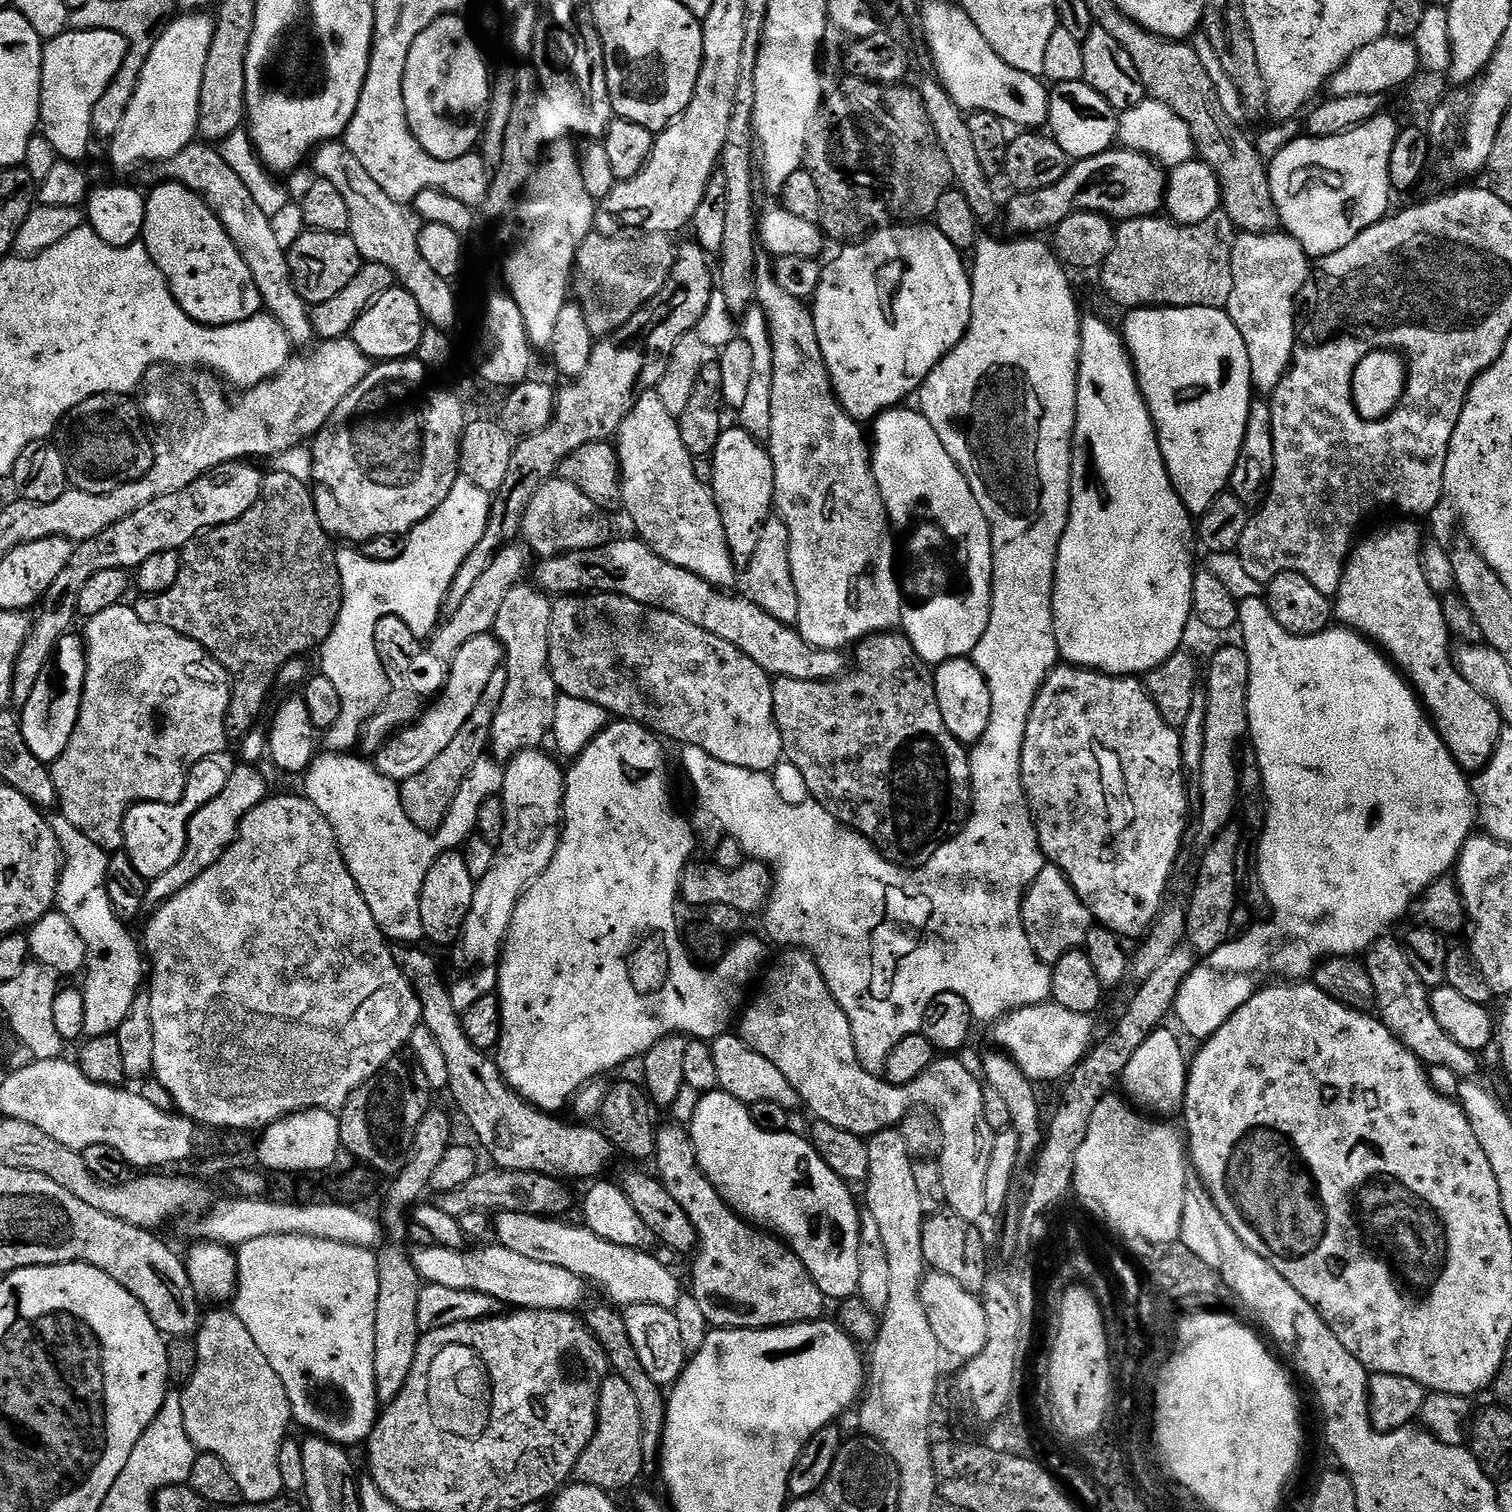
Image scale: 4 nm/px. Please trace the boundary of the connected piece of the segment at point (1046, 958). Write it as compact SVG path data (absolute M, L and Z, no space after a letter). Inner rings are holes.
M1045 863L1044 869L1034 878L1022 902L1022 922L1034 954L1044 964L1054 966L1067 952L1083 949L1094 927L1092 912L1084 905L1066 874L1055 864Z

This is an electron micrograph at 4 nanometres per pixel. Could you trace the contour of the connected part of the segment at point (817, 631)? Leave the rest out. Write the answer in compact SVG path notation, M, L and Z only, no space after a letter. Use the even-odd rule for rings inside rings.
M760 254L756 258L756 304L763 309L764 317L768 320L768 336L772 339L772 422L766 433L766 447L774 462L774 501L775 511L781 520L786 522L786 530L790 530L790 568L794 574L794 590L798 590L798 618L795 627L810 642L819 648L847 649L868 636L878 632L891 632L899 629L904 622L905 593L902 591L902 580L896 577L896 540L888 511L882 502L882 494L878 490L876 475L872 472L872 454L870 440L864 437L864 432L857 420L846 414L846 410L832 389L832 379L828 376L828 367L822 358L822 350L818 346L818 334L814 330L814 318L811 307L805 301L786 294L776 281L774 264L767 255Z

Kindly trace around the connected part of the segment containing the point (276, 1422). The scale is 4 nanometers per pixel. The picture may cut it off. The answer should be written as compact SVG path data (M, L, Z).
M235 1311L212 1312L209 1316L207 1313L200 1321L200 1327L195 1333L194 1339L198 1350L198 1362L194 1374L189 1378L187 1384L183 1385L180 1392L182 1418L186 1422L186 1434L190 1438L190 1442L200 1452L209 1452L218 1458L222 1458L222 1462L226 1462L230 1474L234 1474L234 1482L238 1482L241 1497L247 1503L257 1504L258 1502L270 1502L277 1499L284 1492L282 1473L278 1470L278 1452L282 1450L282 1442L289 1439L288 1427L293 1427L294 1424L290 1398L287 1397L286 1387L279 1378L279 1373L274 1370L274 1366L270 1366L270 1362L266 1362L266 1354L262 1354L262 1350L258 1350L258 1342L254 1342L254 1338L250 1338L250 1330L246 1330L246 1326L242 1326L242 1318L238 1318Z

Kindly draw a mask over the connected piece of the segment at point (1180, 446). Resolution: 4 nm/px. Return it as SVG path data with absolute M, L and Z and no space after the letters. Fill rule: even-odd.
M1133 308L1127 313L1122 327L1124 344L1128 348L1128 355L1132 357L1132 365L1136 368L1136 378L1140 382L1140 389L1144 395L1144 401L1156 423L1156 430L1160 438L1160 449L1166 470L1170 474L1170 482L1178 494L1178 498L1188 507L1193 517L1200 517L1218 498L1221 492L1229 487L1232 479L1232 471L1238 462L1240 452L1244 449L1244 436L1248 432L1248 420L1252 417L1254 403L1254 385L1252 383L1252 367L1250 366L1250 354L1242 334L1238 334L1238 326L1222 308Z

